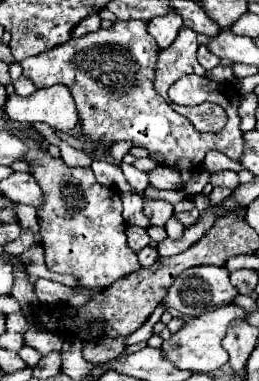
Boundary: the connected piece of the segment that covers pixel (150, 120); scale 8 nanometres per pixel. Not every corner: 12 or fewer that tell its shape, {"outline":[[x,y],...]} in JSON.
{"outline":[[141,20],[23,60],[37,88],[65,84],[83,134],[131,140],[157,164],[197,170],[243,154],[233,124],[201,134],[155,94]]}

